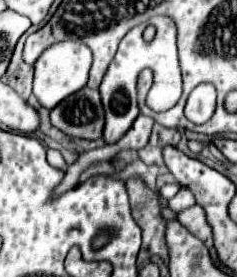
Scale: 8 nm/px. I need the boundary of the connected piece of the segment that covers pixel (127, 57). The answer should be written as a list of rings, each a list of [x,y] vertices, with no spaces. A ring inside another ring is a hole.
[[[150,17],[148,21],[136,25],[128,31],[128,35],[122,39],[118,53],[114,61],[108,67],[108,73],[104,75],[104,81],[100,85],[100,95],[106,111],[106,123],[104,123],[104,135],[102,139],[106,143],[116,143],[124,133],[130,129],[134,119],[138,117],[138,101],[136,101],[136,81],[140,71],[150,67],[153,71],[153,87],[149,90],[146,98],[147,105],[155,112],[170,109],[182,95],[182,77],[178,67],[178,51],[176,51],[176,25],[170,17]],[[154,25],[156,37],[152,43],[146,43],[142,39],[142,31]]]

